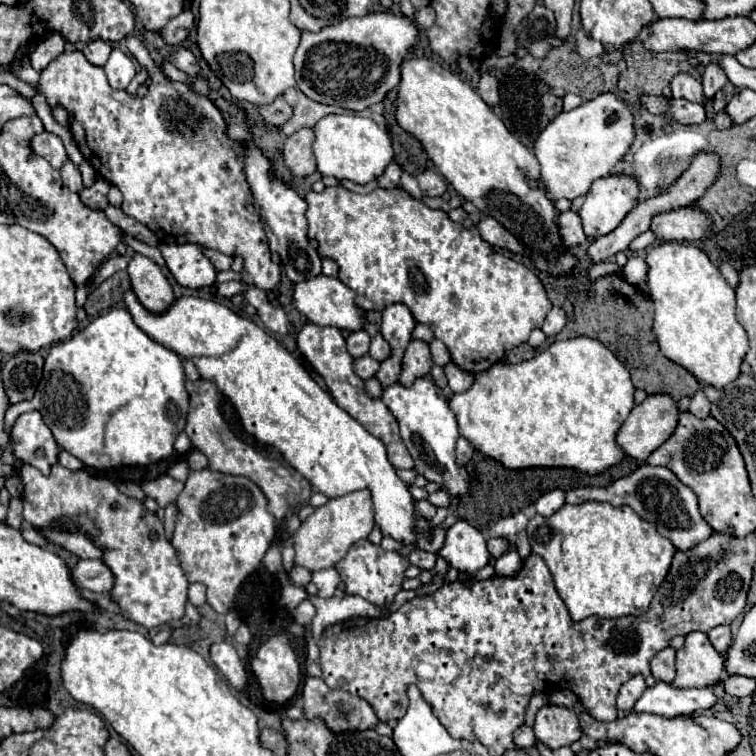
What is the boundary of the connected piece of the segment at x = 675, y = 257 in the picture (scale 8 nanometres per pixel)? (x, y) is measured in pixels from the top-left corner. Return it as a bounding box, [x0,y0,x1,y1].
[645,241,749,387]

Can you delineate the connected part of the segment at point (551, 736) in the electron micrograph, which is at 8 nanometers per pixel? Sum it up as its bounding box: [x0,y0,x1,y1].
[533,703,583,749]

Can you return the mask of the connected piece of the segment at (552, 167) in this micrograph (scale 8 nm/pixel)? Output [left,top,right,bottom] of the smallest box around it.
[527,93,635,201]

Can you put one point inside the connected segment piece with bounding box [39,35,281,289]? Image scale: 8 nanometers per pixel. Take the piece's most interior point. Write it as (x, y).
(181, 175)

